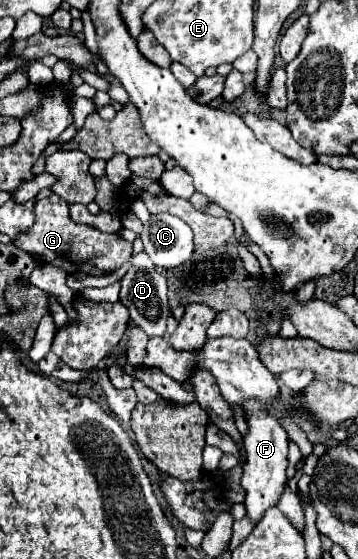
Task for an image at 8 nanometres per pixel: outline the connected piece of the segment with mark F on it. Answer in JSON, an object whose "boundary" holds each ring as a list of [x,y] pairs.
{"boundary":[[[247,402],[245,412],[247,412],[249,434],[243,438],[243,448],[245,448],[243,478],[241,478],[241,488],[245,490],[245,502],[243,504],[247,508],[245,516],[251,522],[259,522],[269,508],[277,506],[277,502],[285,490],[289,438],[287,438],[287,432],[283,430],[283,426],[267,416],[267,412],[263,410],[263,404]]]}

